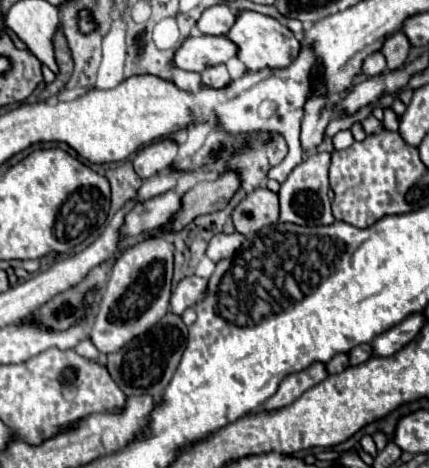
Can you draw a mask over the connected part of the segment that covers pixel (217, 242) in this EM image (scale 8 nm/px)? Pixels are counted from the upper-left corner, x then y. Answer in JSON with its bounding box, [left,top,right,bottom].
[206,233,246,261]

